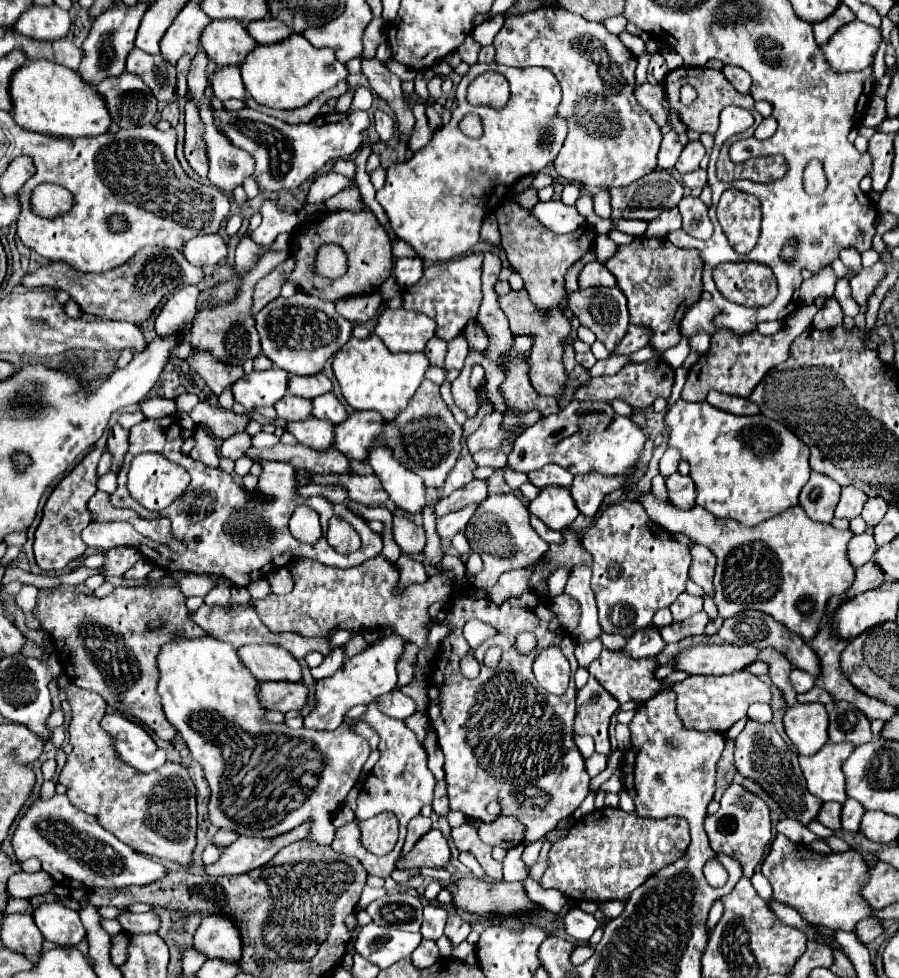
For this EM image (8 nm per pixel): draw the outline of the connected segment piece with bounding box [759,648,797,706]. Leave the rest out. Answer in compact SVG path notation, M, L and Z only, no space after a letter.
M765 648L759 656L763 662L769 664L769 676L771 682L783 692L785 700L789 706L793 706L797 702L797 694L793 692L791 684L789 684L789 672L791 672L791 662L787 660L787 656L783 652L777 652L775 648Z

